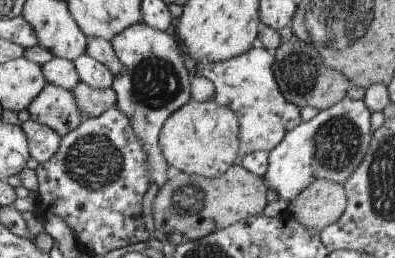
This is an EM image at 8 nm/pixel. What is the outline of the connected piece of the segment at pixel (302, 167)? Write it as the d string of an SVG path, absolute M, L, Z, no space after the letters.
M346 96L330 108L322 109L311 120L302 121L289 130L282 142L269 152L264 176L267 188L272 188L280 199L289 203L315 180L324 179L343 185L368 152L372 138L370 116L363 99Z

